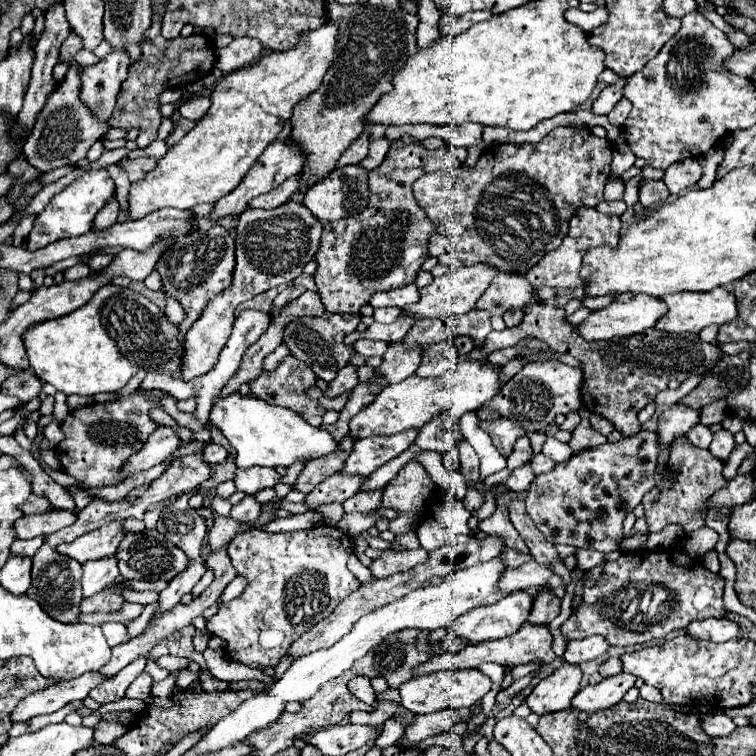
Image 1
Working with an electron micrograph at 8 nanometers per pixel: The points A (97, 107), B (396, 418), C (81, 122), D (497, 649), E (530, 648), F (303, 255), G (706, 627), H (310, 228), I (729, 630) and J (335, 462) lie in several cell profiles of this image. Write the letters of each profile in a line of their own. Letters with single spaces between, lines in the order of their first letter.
A
B
C
D E
F H
G I
J

